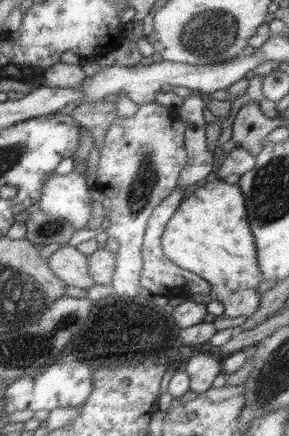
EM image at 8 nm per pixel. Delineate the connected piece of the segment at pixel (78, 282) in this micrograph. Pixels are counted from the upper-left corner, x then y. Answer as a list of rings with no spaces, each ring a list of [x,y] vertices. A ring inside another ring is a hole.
[[[65,243],[46,258],[49,270],[67,286],[87,289],[95,285],[87,274],[88,256]]]

